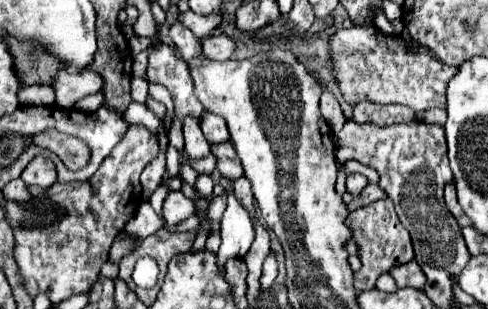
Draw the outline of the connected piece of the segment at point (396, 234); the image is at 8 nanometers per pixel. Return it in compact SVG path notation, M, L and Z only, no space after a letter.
M380 199L380 201L366 205L366 207L352 211L348 223L354 229L354 241L360 247L360 261L362 261L362 269L358 273L354 273L356 289L360 289L360 291L374 289L378 275L390 271L396 265L402 265L402 263L408 263L414 259L410 235L402 227L402 223L398 221L398 215L396 215L390 199Z

